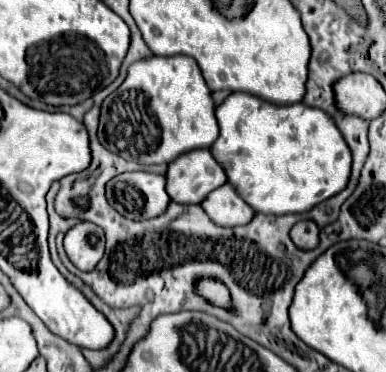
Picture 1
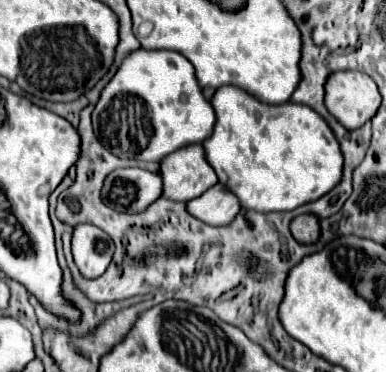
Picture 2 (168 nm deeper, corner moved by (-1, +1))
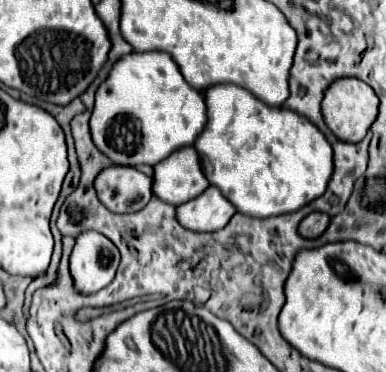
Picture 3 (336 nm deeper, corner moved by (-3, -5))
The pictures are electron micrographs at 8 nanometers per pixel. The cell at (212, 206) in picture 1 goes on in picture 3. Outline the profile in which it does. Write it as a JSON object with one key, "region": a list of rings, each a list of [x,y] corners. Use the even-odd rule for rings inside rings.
{"region":[[[210,185],[196,199],[190,199],[188,203],[176,207],[176,219],[180,221],[180,225],[184,229],[200,233],[222,229],[234,213],[236,209],[232,207],[232,203],[224,199],[224,195],[214,185]]]}

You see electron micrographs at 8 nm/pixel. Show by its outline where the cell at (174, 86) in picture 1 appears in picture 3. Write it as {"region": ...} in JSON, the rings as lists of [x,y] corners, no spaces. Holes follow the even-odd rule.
{"region":[[[164,51],[120,57],[96,91],[90,133],[96,147],[116,165],[156,165],[172,151],[192,145],[206,127],[202,95],[190,87],[172,57]]]}

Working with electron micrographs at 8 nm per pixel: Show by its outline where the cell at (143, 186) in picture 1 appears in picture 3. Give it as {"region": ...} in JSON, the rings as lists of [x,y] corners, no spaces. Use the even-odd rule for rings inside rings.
{"region":[[[106,167],[94,187],[100,203],[112,213],[140,211],[152,197],[152,179],[134,167]]]}

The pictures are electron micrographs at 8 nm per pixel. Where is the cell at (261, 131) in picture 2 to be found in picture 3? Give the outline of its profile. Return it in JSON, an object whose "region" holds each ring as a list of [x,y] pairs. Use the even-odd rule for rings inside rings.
{"region":[[[218,85],[206,91],[206,113],[208,123],[198,135],[194,147],[200,155],[202,171],[210,185],[218,187],[220,193],[236,207],[236,211],[250,217],[272,217],[282,213],[298,211],[302,205],[314,201],[326,191],[332,175],[332,147],[326,137],[308,119],[294,111],[270,107],[256,99],[242,87]]]}

